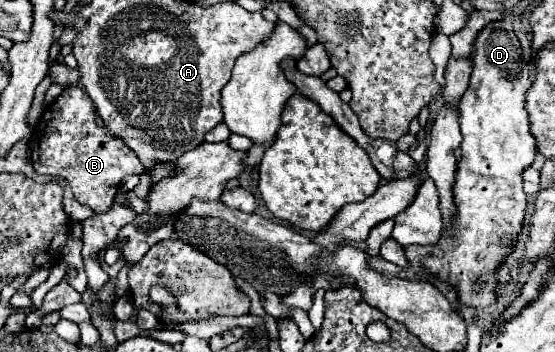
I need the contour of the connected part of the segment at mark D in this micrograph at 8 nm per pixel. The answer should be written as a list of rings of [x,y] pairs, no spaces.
[[[508,20],[488,24],[476,40],[476,50],[472,54],[474,70],[470,78],[470,86],[464,92],[458,108],[460,108],[460,126],[462,126],[462,156],[456,168],[456,182],[454,182],[454,204],[458,206],[458,230],[450,234],[450,230],[442,230],[442,238],[434,246],[406,246],[404,254],[408,260],[408,268],[400,268],[392,262],[386,262],[380,256],[372,256],[368,260],[372,270],[378,270],[382,276],[398,276],[406,280],[426,280],[422,278],[422,270],[438,276],[450,288],[456,290],[458,304],[472,306],[472,308],[486,308],[496,304],[498,300],[498,276],[496,270],[502,262],[512,254],[518,234],[524,226],[526,216],[526,194],[522,190],[522,170],[532,166],[536,158],[536,140],[528,128],[528,114],[524,108],[524,96],[532,86],[532,72],[530,66],[522,58],[520,42],[512,30]]]

